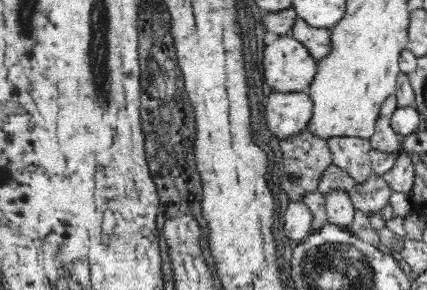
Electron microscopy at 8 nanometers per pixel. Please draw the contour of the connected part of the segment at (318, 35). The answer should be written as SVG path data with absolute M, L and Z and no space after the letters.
M297 18L291 27L289 36L299 40L315 61L327 56L331 51L331 32L329 28L315 28Z

